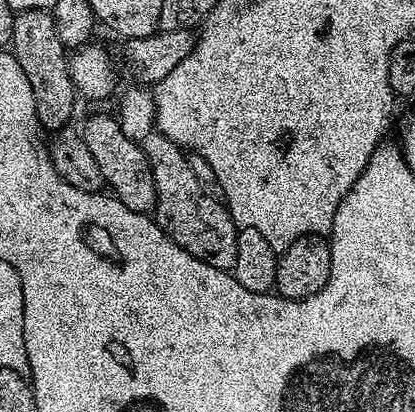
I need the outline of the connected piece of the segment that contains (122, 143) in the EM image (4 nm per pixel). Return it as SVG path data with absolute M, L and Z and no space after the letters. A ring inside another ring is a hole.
M95 113L84 125L81 132L89 151L93 151L93 159L97 159L97 167L101 167L106 188L118 201L125 203L129 211L154 214L157 203L157 183L153 183L151 160L145 151L132 137L126 137L118 120L107 113Z

